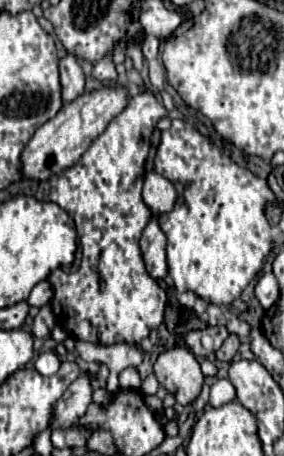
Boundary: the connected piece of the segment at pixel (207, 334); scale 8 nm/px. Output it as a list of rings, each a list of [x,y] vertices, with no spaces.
[[[220,326],[220,328],[204,328],[204,330],[188,332],[182,340],[192,350],[192,354],[198,360],[202,360],[208,358],[212,352],[216,352],[226,338],[228,338],[228,330]]]

